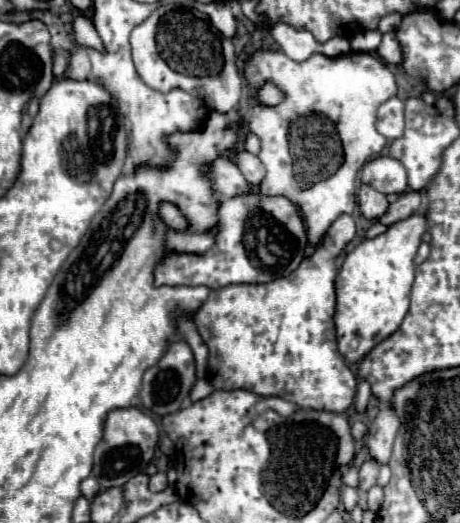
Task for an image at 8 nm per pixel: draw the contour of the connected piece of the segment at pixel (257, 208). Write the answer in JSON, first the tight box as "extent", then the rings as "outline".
{"extent":[155,191,305,289],"outline":[[[259,191],[235,195],[219,203],[217,217],[219,223],[213,247],[203,255],[167,253],[155,265],[155,287],[205,285],[219,289],[239,283],[269,283],[295,271],[305,257],[305,225],[297,207],[287,197],[267,197]]]}

